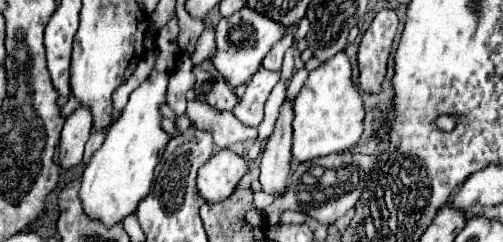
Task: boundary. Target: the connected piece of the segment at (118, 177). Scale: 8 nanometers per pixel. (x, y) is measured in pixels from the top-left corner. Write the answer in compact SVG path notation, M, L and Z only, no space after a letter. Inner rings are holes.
M173 16L155 36L155 66L149 78L131 92L127 106L113 122L113 126L107 128L103 146L91 156L83 172L83 184L79 190L83 210L89 212L91 218L97 218L107 226L113 226L115 222L121 222L127 214L133 214L137 210L139 200L149 194L153 170L159 164L167 142L171 140L171 136L161 128L161 106L167 102L169 76L183 54L177 36L179 24L177 16Z

